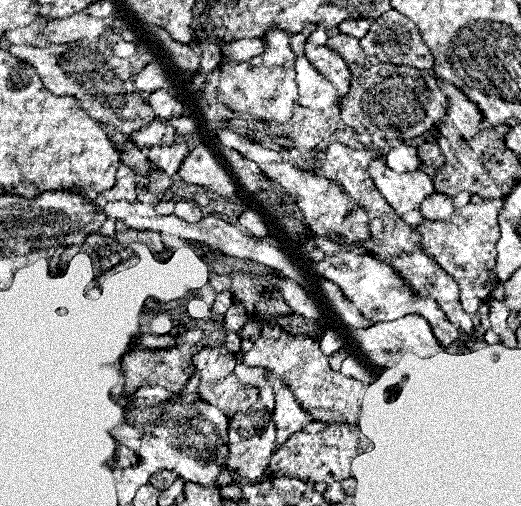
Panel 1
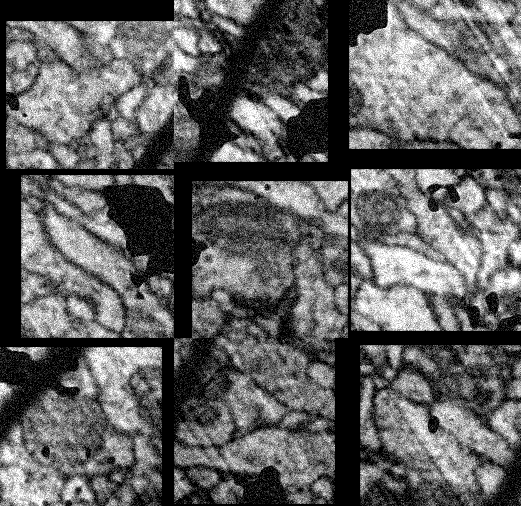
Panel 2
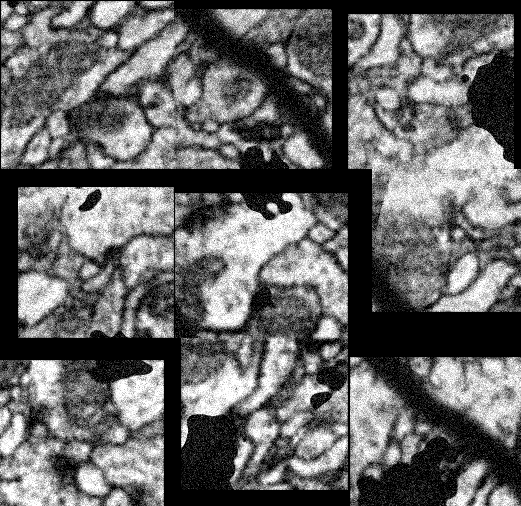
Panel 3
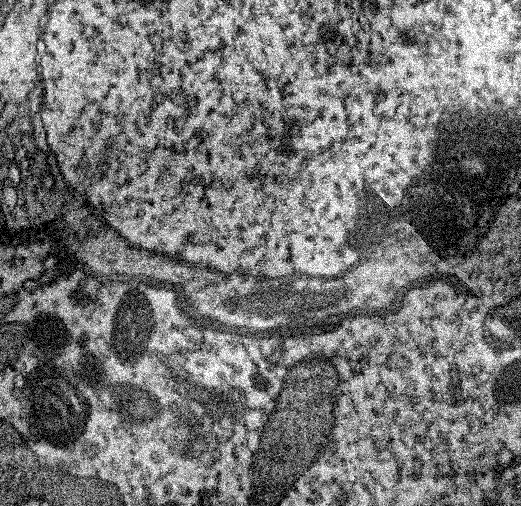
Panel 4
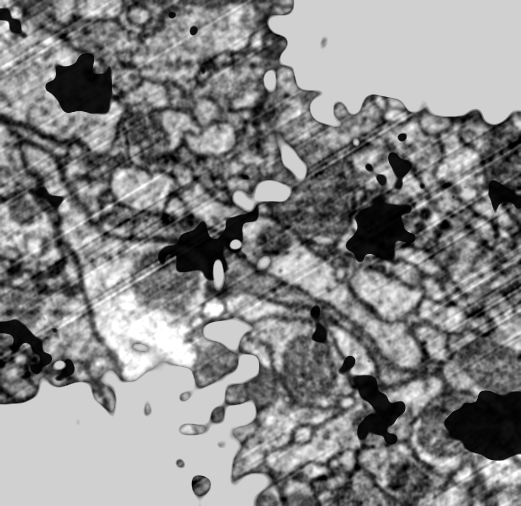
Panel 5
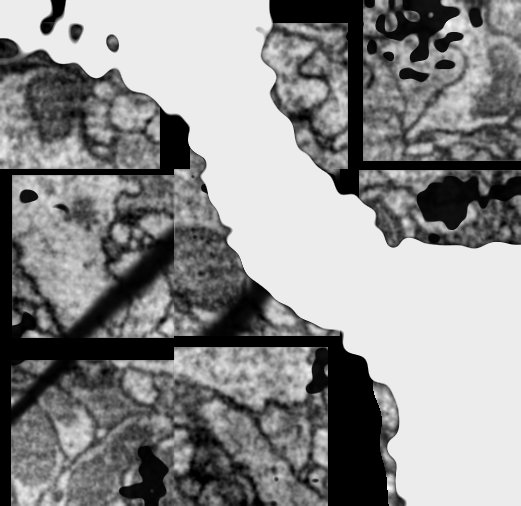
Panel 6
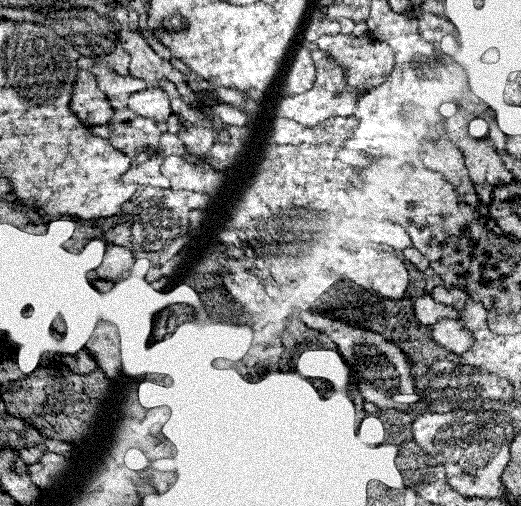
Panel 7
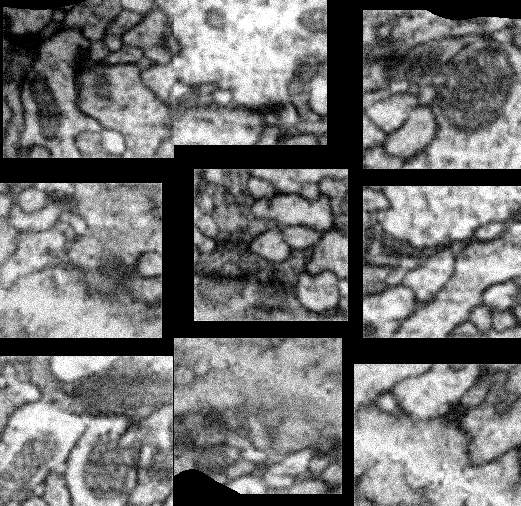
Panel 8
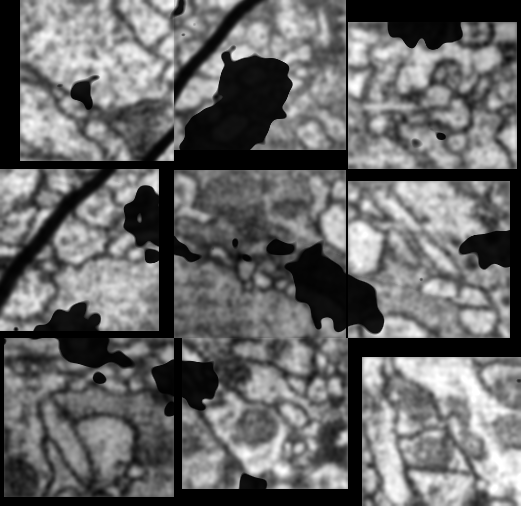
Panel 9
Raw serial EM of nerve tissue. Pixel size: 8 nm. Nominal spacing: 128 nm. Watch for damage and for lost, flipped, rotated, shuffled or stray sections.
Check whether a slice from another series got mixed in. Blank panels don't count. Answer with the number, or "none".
4

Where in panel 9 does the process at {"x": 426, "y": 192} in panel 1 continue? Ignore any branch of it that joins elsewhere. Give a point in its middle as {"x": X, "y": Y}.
{"x": 484, "y": 158}

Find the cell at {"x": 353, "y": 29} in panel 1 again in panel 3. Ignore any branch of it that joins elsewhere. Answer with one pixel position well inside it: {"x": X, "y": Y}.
{"x": 321, "y": 234}

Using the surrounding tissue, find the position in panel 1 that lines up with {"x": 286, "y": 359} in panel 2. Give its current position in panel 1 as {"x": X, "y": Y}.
{"x": 323, "y": 358}

